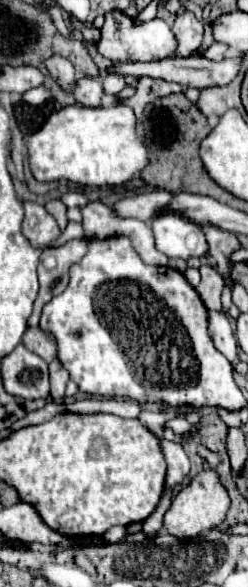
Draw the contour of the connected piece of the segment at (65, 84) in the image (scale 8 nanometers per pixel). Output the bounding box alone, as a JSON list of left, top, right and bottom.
[47,56,77,92]

